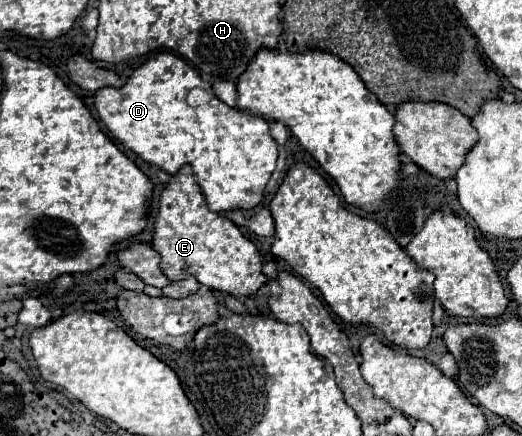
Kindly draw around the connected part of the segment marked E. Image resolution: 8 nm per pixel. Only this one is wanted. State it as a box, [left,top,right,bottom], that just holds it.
[152,164,266,298]

